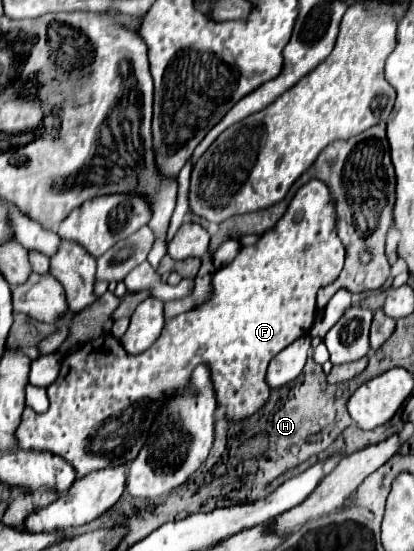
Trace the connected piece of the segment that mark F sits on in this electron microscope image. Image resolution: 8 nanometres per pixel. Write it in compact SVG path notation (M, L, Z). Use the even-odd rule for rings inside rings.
M311 179L309 183L305 183L305 185L295 193L295 197L293 197L293 201L289 203L285 215L279 219L279 223L277 223L273 229L269 229L267 233L263 233L261 239L259 239L255 245L251 245L251 247L241 247L239 255L237 255L229 265L223 265L221 269L215 271L213 281L211 281L211 287L213 287L211 299L205 301L205 303L201 303L201 305L197 305L197 307L193 307L191 311L185 311L185 313L181 313L181 315L177 315L177 317L173 317L173 319L167 319L165 325L163 325L161 335L157 337L157 341L155 341L147 351L143 351L143 353L139 353L139 355L129 355L129 353L125 351L123 343L121 343L119 339L113 339L111 333L107 333L107 335L103 335L103 337L99 339L99 345L97 345L97 347L93 347L93 341L89 341L89 343L85 343L79 351L67 355L67 357L63 359L63 363L61 363L61 373L59 373L59 377L47 387L47 395L49 395L49 401L51 401L49 411L47 411L47 413L35 413L31 407L25 407L23 423L19 425L19 447L21 447L21 449L33 449L33 451L37 451L37 449L39 449L39 451L51 451L53 455L59 455L59 457L63 457L67 463L71 463L71 465L75 467L77 475L89 475L89 473L93 473L93 471L129 465L129 463L137 457L137 453L141 451L141 447L145 445L147 435L149 435L149 429L151 429L151 425L153 425L153 421L155 421L155 417L157 417L157 413L159 413L159 407L161 407L165 401L169 401L169 399L175 395L175 391L179 393L179 391L185 391L185 389L189 387L187 383L191 383L191 373L193 373L193 369L195 369L199 363L205 363L205 365L209 367L209 371L211 371L211 383L213 383L213 389L215 389L215 395L217 395L217 405L225 409L225 419L227 419L229 423L239 423L239 421L249 419L251 415L255 415L255 413L267 403L267 399L269 399L269 395L271 395L271 387L269 387L269 383L267 383L267 379L265 379L265 375L267 375L267 365L269 365L271 357L275 357L281 349L285 349L287 345L291 345L295 339L299 339L299 337L303 337L303 335L309 335L309 331L311 331L311 327L313 327L313 321L315 321L315 313L317 313L315 295L317 295L319 287L325 287L325 285L335 283L335 279L339 277L339 273L341 273L341 269L343 269L343 259L345 259L345 249L343 249L343 243L339 241L339 237L337 237L337 233L335 233L335 213L333 213L333 207L331 207L329 189L327 189L327 185L325 185L323 181Z

